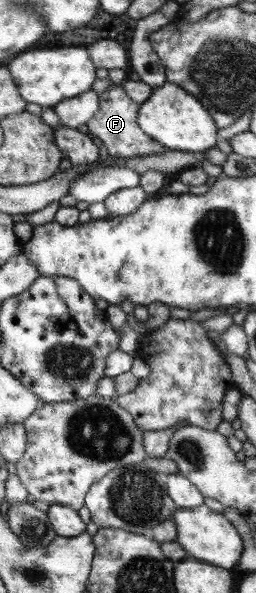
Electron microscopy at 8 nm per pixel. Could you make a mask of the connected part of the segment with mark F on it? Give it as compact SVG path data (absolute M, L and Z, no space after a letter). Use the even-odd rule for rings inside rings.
M110 85L99 95L98 111L85 125L88 128L88 135L100 139L110 158L134 158L166 150L138 128L138 108L139 104L134 103L120 85Z

